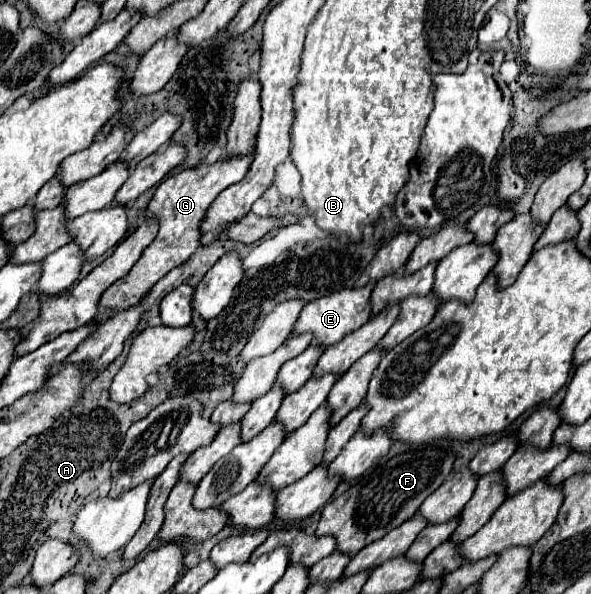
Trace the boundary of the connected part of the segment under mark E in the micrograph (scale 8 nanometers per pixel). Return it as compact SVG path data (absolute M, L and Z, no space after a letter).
M369 282L367 286L355 290L355 288L347 288L347 290L339 290L335 294L327 294L319 300L313 300L313 302L307 302L305 308L301 310L297 322L295 322L295 330L291 334L305 334L305 332L311 332L313 334L313 342L317 342L317 346L331 346L335 342L341 342L347 334L351 334L353 330L361 328L367 320L369 320L369 314L371 314L371 308L369 308L369 296L371 296L371 290L373 290L373 282Z

